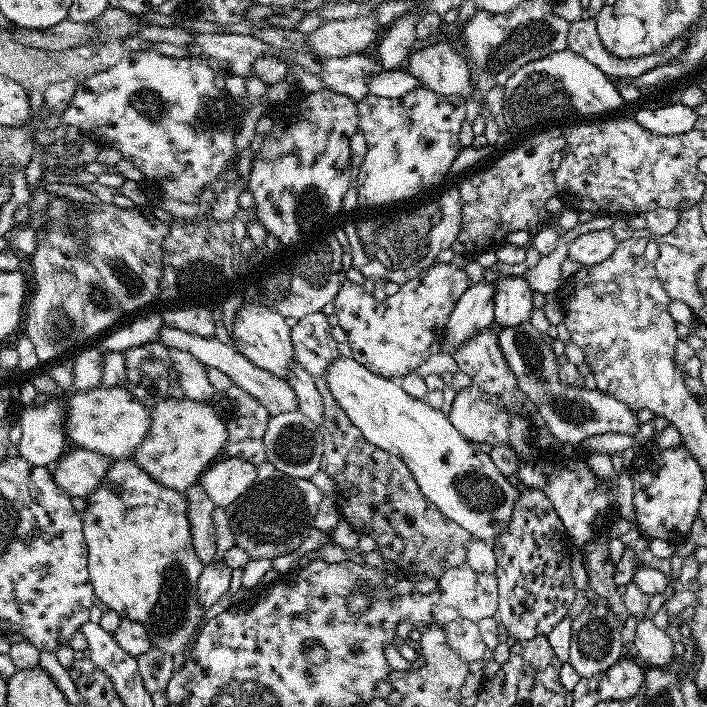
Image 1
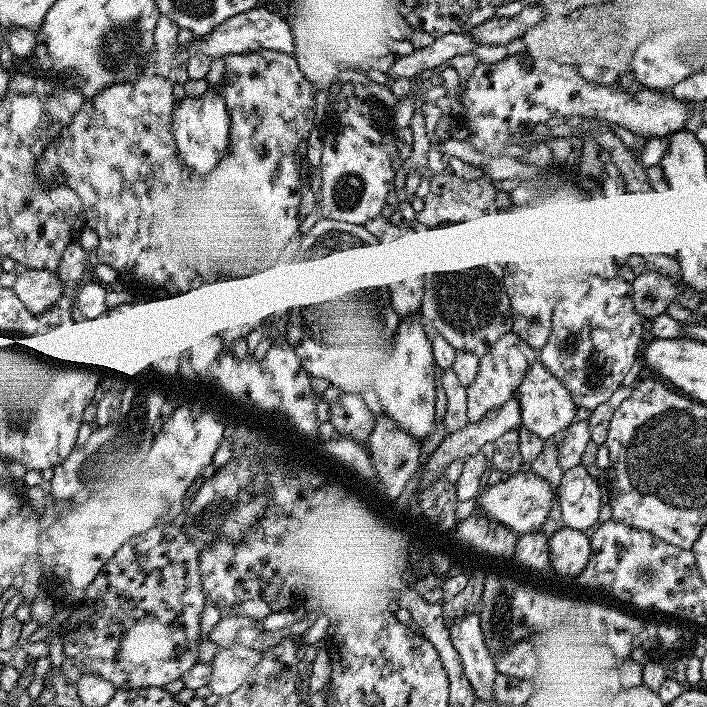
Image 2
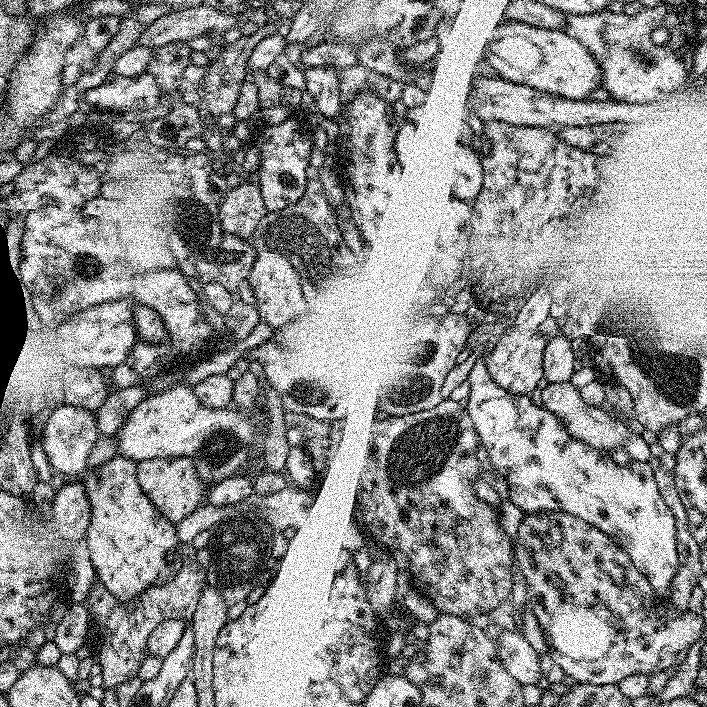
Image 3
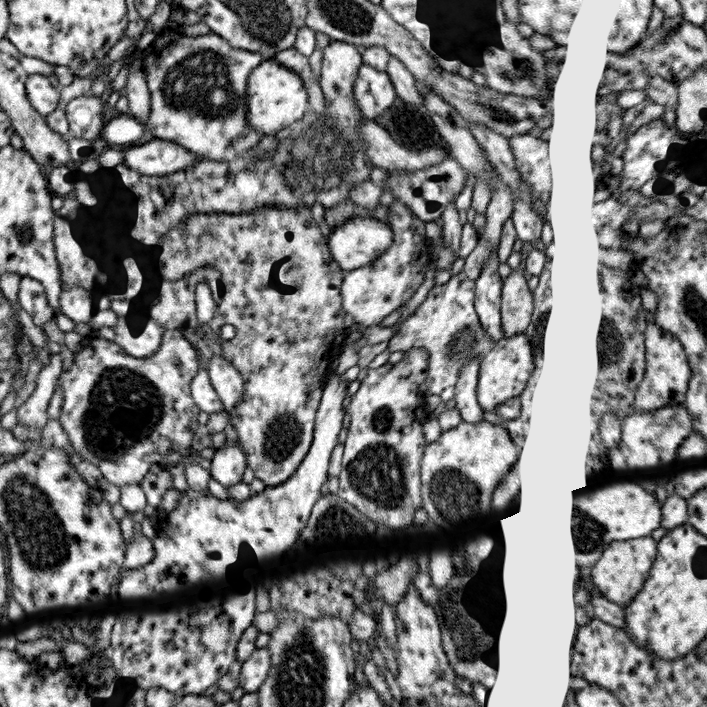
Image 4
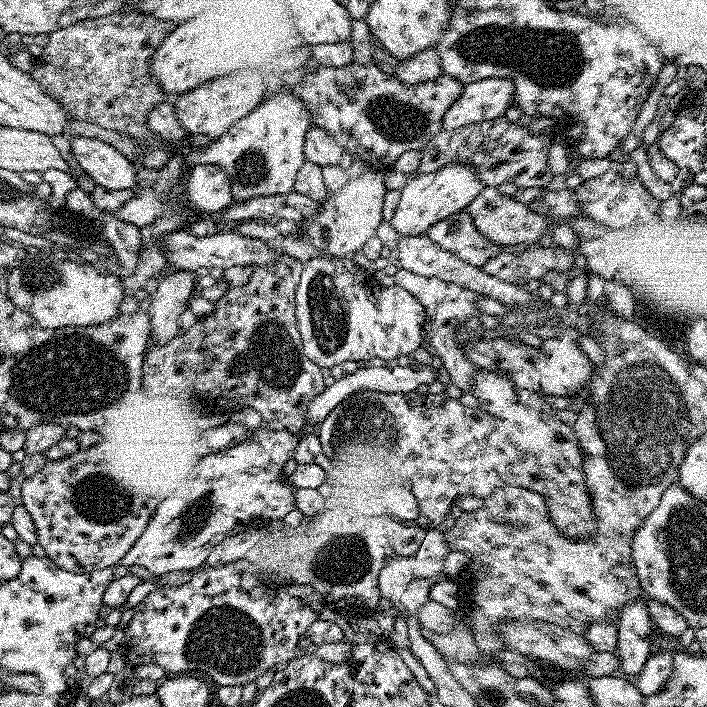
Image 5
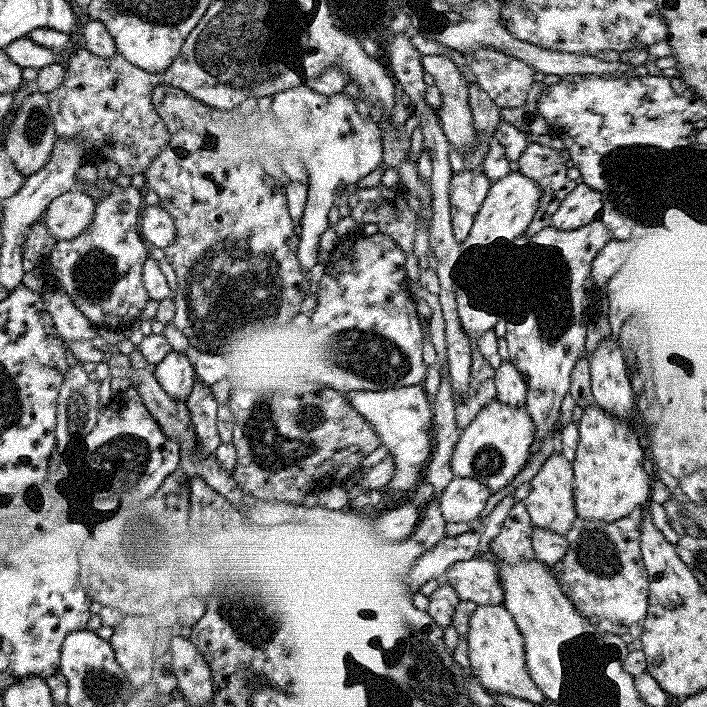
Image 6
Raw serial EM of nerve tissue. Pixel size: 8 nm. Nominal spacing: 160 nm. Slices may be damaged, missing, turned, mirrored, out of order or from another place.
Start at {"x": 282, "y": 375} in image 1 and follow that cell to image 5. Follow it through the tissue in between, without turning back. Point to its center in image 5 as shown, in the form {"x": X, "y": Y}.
{"x": 424, "y": 201}

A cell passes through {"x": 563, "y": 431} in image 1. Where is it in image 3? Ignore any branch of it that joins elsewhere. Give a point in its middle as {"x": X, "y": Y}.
{"x": 591, "y": 426}

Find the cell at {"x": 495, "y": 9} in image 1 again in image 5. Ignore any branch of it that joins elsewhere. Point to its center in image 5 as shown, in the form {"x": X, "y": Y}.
{"x": 653, "y": 396}

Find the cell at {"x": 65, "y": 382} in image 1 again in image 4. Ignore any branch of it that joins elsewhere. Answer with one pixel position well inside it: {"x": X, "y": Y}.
{"x": 692, "y": 480}

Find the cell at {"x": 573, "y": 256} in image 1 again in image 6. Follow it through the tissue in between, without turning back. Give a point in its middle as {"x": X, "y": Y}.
{"x": 69, "y": 216}

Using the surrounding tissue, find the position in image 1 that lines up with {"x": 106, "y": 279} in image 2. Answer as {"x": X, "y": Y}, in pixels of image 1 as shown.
{"x": 536, "y": 237}

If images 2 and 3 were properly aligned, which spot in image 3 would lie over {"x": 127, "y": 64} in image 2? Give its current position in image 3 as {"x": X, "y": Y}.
{"x": 518, "y": 107}

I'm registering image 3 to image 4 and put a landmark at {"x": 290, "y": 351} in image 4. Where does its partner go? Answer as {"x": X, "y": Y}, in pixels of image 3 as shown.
{"x": 505, "y": 274}

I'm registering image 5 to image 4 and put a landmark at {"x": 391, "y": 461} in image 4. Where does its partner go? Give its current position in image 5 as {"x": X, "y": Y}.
{"x": 337, "y": 304}

